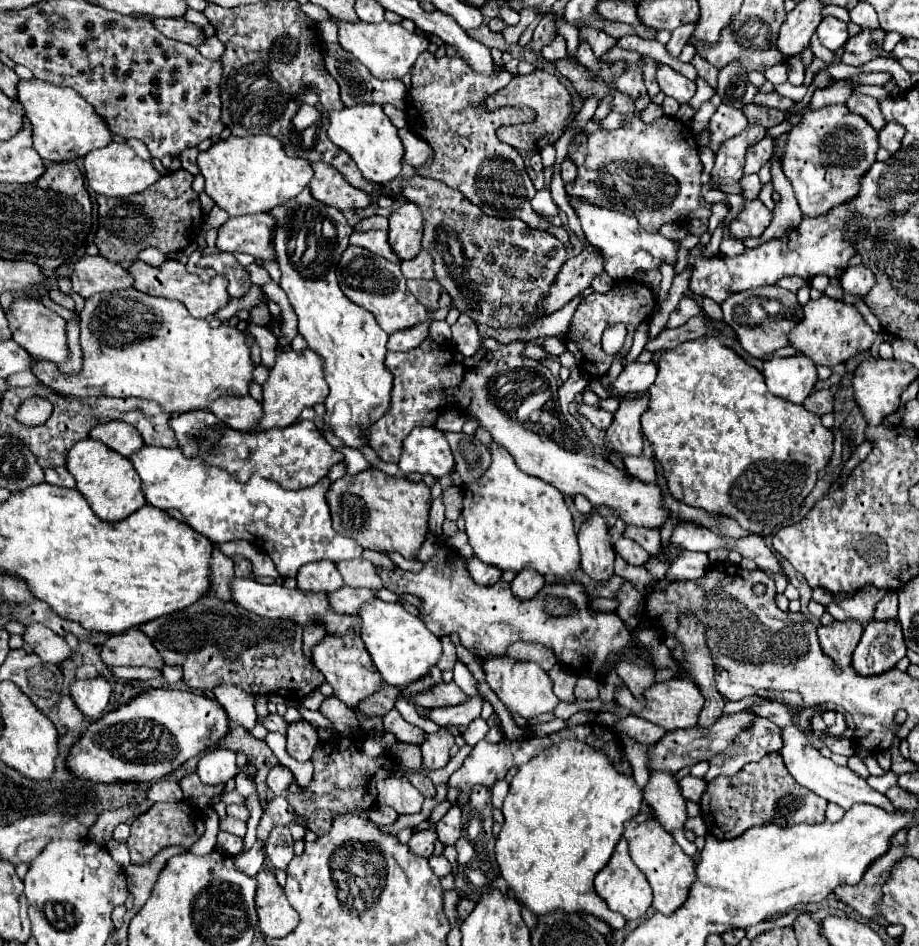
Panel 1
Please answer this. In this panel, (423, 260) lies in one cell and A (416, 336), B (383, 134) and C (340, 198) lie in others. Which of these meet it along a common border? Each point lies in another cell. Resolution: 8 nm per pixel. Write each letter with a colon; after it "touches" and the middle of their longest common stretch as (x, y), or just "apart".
A: apart
B: apart
C: apart

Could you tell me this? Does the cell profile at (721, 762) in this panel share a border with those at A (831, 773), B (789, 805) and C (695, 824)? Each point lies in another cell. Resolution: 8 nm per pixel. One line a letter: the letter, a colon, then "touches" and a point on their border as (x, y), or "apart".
A: touches (781, 739)
B: touches (742, 767)
C: apart

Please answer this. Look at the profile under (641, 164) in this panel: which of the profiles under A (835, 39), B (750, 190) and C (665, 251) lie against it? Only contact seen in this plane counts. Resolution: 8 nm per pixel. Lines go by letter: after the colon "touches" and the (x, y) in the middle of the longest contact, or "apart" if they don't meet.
A: apart
B: apart
C: touches (616, 211)

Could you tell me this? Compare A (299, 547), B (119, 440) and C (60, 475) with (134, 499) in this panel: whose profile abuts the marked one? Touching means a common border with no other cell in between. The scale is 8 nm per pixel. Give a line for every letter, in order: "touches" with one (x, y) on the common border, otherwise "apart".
A: touches (139, 478)
B: touches (108, 446)
C: touches (72, 476)

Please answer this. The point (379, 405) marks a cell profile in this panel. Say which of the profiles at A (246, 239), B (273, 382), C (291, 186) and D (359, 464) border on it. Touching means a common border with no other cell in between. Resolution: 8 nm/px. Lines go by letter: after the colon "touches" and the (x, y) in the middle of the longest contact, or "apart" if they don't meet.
A: touches (273, 234)
B: touches (321, 372)
C: touches (288, 198)
D: touches (352, 447)

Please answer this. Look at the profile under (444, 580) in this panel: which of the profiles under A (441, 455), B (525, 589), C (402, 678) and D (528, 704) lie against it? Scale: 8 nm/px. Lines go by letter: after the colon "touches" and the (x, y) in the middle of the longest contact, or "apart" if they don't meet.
A: apart
B: touches (521, 597)
C: touches (428, 628)
D: touches (494, 656)

